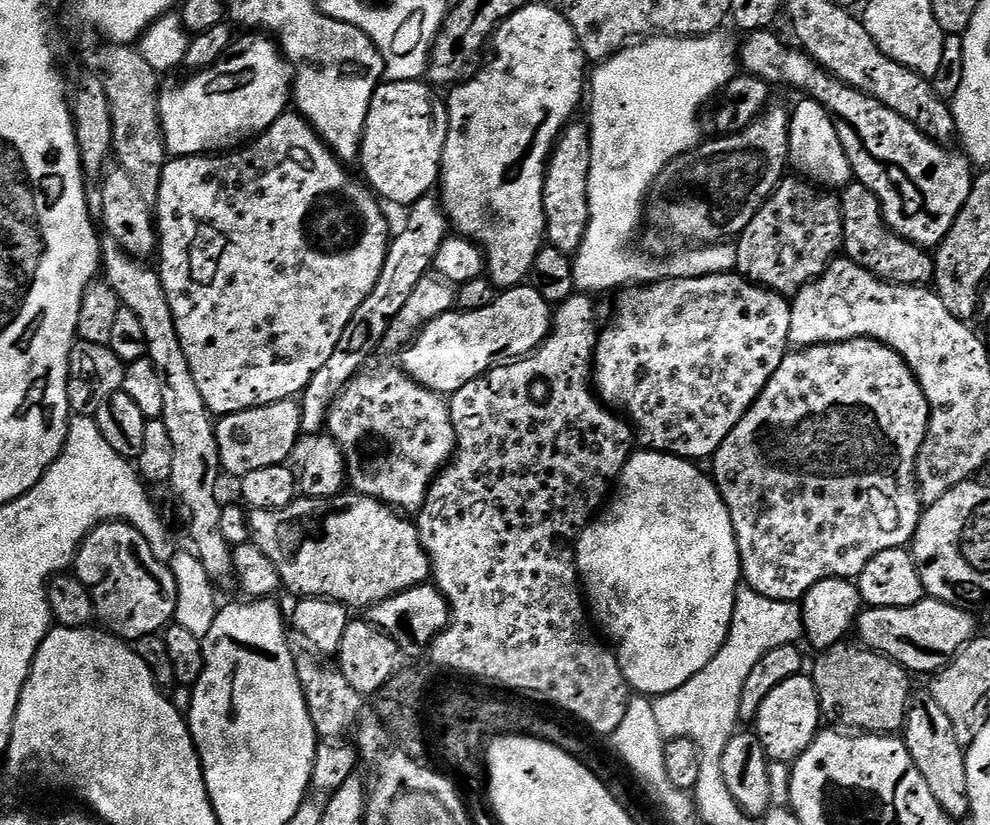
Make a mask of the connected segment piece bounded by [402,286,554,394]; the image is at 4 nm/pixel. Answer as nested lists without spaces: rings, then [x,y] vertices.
[[[536,286],[501,291],[486,310],[453,310],[424,325],[419,336],[403,349],[402,371],[424,388],[441,394],[462,390],[466,382],[486,374],[497,364],[532,355],[552,331],[554,315]]]

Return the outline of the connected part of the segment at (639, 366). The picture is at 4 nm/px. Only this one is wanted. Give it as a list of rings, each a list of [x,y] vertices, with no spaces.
[[[735,271],[722,274],[710,274],[698,278],[678,278],[677,280],[657,280],[643,286],[628,286],[615,297],[616,317],[612,325],[605,327],[600,333],[600,341],[596,343],[594,353],[594,388],[601,400],[613,410],[619,410],[630,421],[635,435],[645,449],[653,452],[666,452],[670,456],[678,456],[681,460],[693,462],[707,461],[715,456],[717,450],[726,442],[730,430],[742,422],[742,418],[750,410],[750,406],[762,394],[764,387],[770,382],[774,370],[784,361],[790,351],[788,335],[790,334],[790,314],[792,305],[778,292],[763,288],[745,280]]]

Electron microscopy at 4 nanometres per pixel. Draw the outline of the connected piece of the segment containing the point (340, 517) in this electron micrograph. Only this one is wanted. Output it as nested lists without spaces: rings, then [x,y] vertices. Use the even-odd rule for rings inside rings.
[[[341,494],[316,500],[297,498],[285,508],[254,508],[247,513],[246,523],[250,529],[251,543],[260,548],[262,554],[270,558],[270,562],[274,562],[283,587],[289,588],[296,598],[322,596],[326,600],[336,600],[352,610],[367,610],[373,604],[396,596],[407,588],[417,588],[431,577],[432,561],[428,559],[424,543],[420,541],[419,527],[413,521],[411,524],[407,515],[373,496],[351,495]]]

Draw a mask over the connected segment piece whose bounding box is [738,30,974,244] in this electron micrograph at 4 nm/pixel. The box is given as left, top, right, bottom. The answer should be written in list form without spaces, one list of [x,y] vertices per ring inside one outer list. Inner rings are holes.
[[[761,30],[747,37],[748,41],[738,52],[743,71],[801,88],[804,94],[823,104],[841,125],[852,120],[856,132],[860,132],[860,140],[848,140],[845,150],[855,179],[868,180],[866,186],[872,184],[869,190],[877,198],[884,196],[880,206],[888,204],[888,210],[883,214],[889,228],[914,244],[921,240],[942,243],[970,198],[974,179],[972,161],[967,158],[951,160],[944,149],[947,147],[918,131],[907,116],[899,116],[867,92],[851,88],[839,76],[833,76],[815,57],[809,56],[805,49],[799,46],[787,48],[774,33]]]

